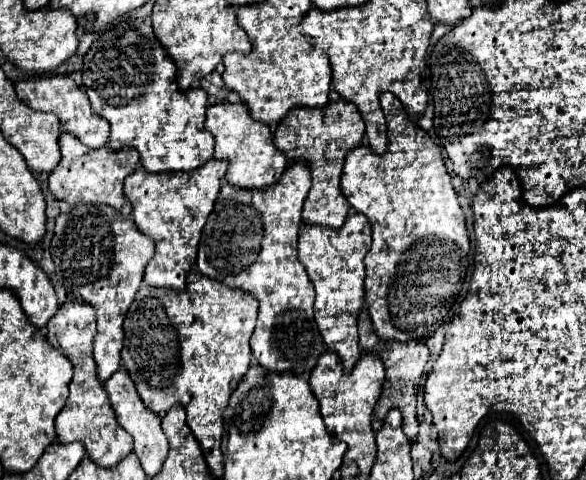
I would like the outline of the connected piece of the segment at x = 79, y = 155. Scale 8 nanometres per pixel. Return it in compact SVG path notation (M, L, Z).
M61 133L59 147L61 147L61 161L49 173L47 179L49 191L53 193L55 199L65 201L69 205L107 203L115 207L121 215L131 215L131 203L123 193L123 181L127 175L135 171L139 163L139 155L135 147L121 147L119 151L113 151L111 147L89 149L73 133Z

